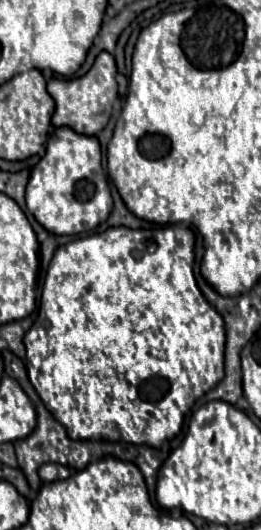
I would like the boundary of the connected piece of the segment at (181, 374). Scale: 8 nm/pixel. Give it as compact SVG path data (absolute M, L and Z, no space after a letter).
M109 227L103 233L87 235L83 239L73 239L61 245L49 265L39 317L33 327L25 333L23 343L27 349L27 373L31 385L43 399L45 407L65 425L71 439L87 441L87 439L105 439L105 441L125 441L135 445L161 447L163 441L173 439L183 425L185 413L193 407L193 403L213 389L223 379L223 349L225 349L225 327L223 317L215 311L215 307L203 297L193 277L193 261L195 261L195 233L189 227L157 227L157 229L129 229L129 227Z

